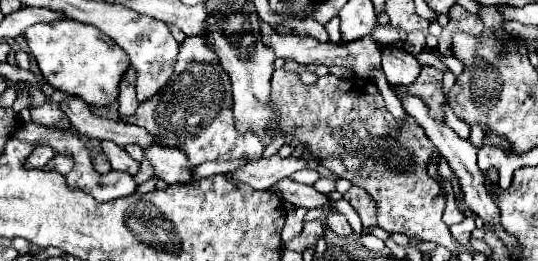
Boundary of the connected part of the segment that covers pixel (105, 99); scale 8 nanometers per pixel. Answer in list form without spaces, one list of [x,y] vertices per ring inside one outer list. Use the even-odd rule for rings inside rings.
[[[71,19],[33,25],[25,37],[41,75],[53,89],[81,97],[91,107],[105,107],[117,101],[119,83],[129,69],[129,59],[111,37],[91,25]]]

